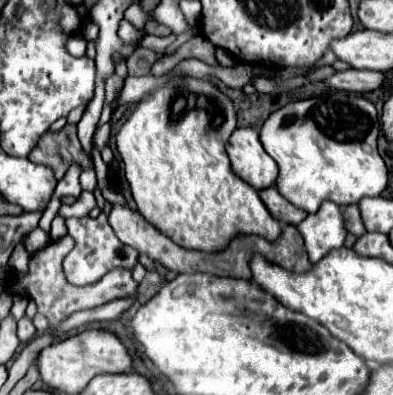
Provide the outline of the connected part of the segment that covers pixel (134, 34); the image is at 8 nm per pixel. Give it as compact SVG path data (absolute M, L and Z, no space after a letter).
M123 19L121 25L119 25L119 37L125 43L139 43L145 37L145 31L137 31L127 19Z

